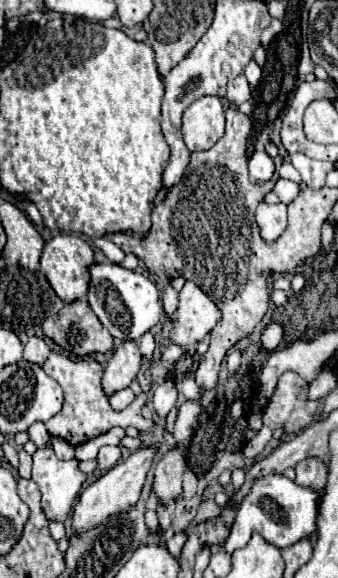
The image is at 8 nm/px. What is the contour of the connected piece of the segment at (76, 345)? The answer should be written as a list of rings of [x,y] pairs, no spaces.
[[[78,299],[72,303],[66,303],[60,313],[56,313],[56,317],[48,317],[42,323],[42,331],[48,339],[52,339],[60,349],[68,351],[74,357],[86,357],[86,355],[94,355],[94,353],[108,353],[114,347],[114,339],[108,333],[108,329],[104,329],[104,325],[100,325],[100,319],[92,313],[92,307],[88,305],[88,301]]]

